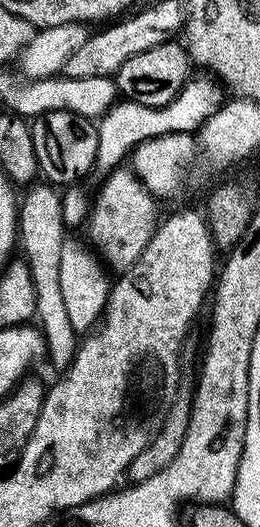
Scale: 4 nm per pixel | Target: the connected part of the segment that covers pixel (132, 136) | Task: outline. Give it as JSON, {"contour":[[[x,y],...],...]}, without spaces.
{"contour":[[[200,75],[190,78],[185,83],[185,88],[179,90],[176,98],[167,102],[167,106],[152,108],[124,98],[118,99],[110,105],[109,109],[96,121],[97,149],[93,163],[96,175],[99,174],[98,177],[104,178],[114,168],[122,167],[130,159],[134,149],[151,138],[180,132],[196,133],[201,125],[205,124],[221,108],[223,103],[222,85],[208,75]]]}

